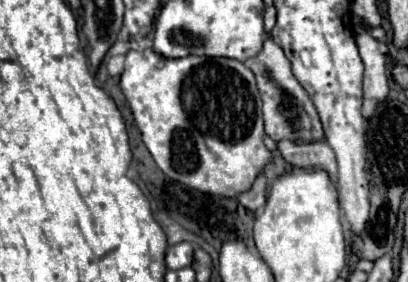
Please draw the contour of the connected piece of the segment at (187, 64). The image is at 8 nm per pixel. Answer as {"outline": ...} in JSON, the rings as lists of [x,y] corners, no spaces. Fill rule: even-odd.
{"outline":[[[150,48],[144,52],[130,50],[120,76],[120,90],[130,104],[136,126],[142,134],[142,142],[150,150],[156,166],[174,182],[182,182],[204,194],[230,198],[248,190],[254,178],[272,158],[262,142],[264,118],[256,78],[252,70],[238,60],[208,56],[184,56],[180,60],[168,60]]]}

